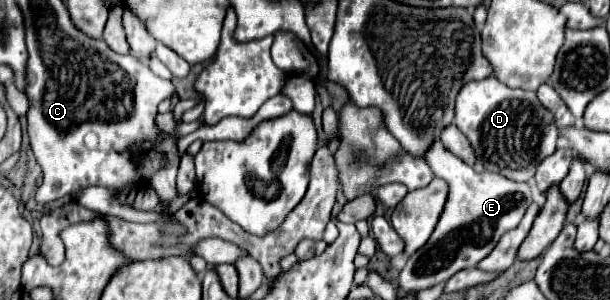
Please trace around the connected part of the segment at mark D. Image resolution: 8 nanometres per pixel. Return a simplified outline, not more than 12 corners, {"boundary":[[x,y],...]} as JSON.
{"boundary":[[461,87],[455,125],[487,171],[527,181],[557,145],[531,91]]}

